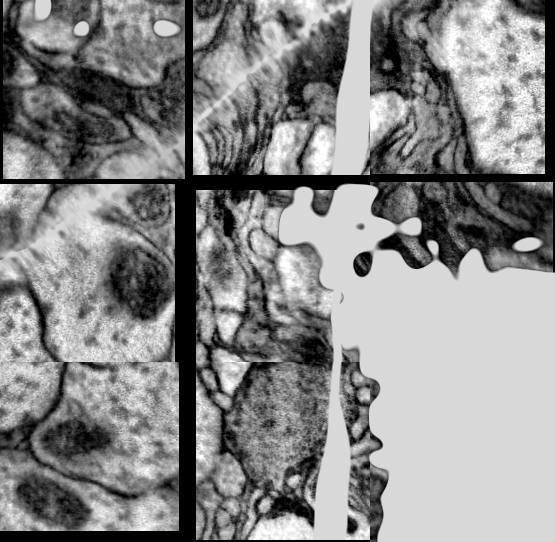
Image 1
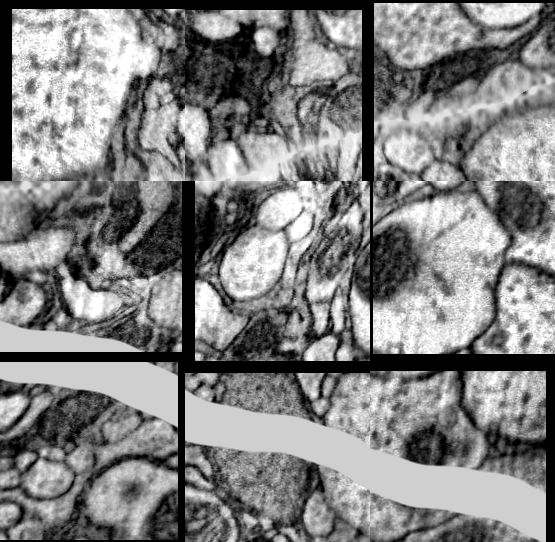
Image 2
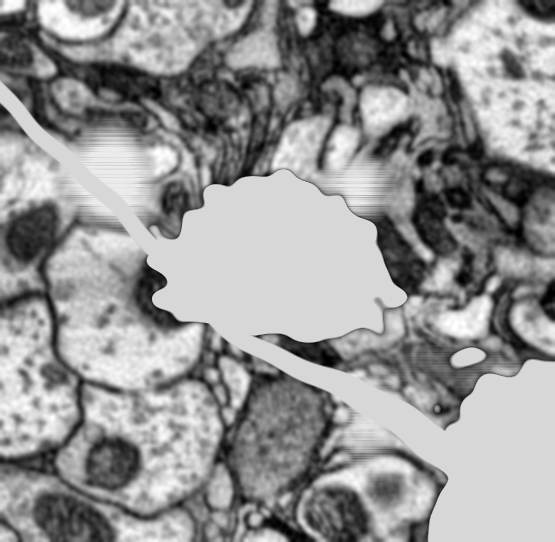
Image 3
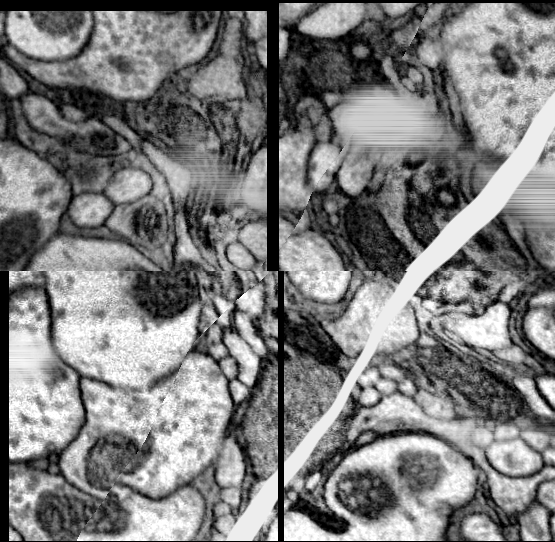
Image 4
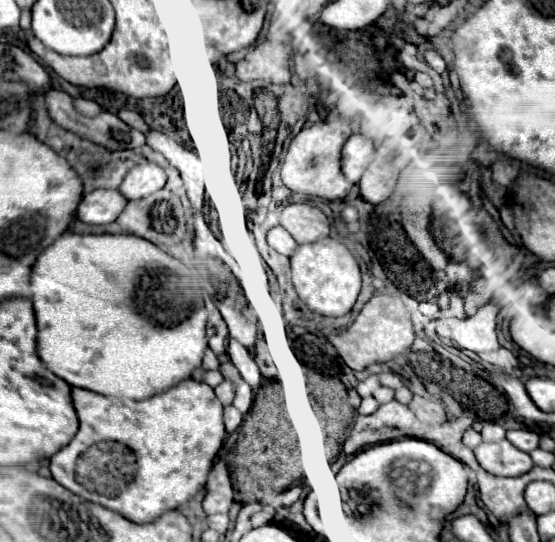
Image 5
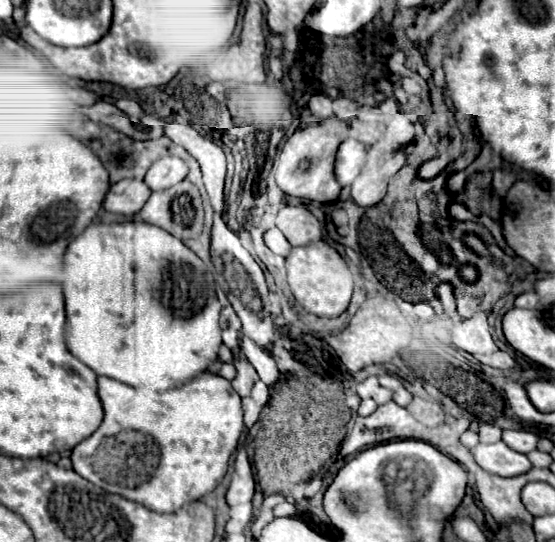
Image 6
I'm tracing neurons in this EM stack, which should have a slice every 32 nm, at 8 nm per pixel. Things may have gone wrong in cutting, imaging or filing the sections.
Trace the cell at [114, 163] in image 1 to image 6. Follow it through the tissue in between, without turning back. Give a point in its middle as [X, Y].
[167, 171]

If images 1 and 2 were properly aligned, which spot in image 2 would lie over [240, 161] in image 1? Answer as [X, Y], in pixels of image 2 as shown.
[305, 167]

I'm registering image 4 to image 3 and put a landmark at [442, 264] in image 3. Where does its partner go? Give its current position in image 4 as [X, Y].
[457, 271]

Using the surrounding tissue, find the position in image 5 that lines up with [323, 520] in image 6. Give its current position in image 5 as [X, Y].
[307, 527]

